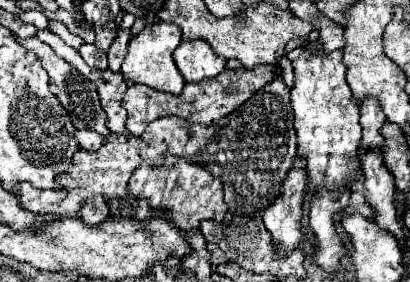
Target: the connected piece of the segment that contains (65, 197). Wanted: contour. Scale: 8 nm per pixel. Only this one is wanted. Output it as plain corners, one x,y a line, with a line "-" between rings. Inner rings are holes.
277,76
269,86
261,88
243,106
239,106
235,112
231,112
227,118
221,118
215,124
209,124
209,126
189,124
189,122
183,122
183,118
179,118
179,116
165,116
165,118
151,122
141,136
133,136
133,134
125,136
125,134
111,132
109,138
105,140
105,144
97,152
79,148
77,154
73,154
71,168
67,168
65,174
63,172
57,174
57,182
61,186
59,190
37,190
31,186
31,188
21,188
17,198
25,210
31,210
35,214
41,214
41,212
43,214
47,214
47,212
77,214
83,200
91,198
93,194
101,194
103,198
125,196
127,194
127,178
135,172
137,166
145,160
149,164
157,164
157,162
161,162
161,158
165,158
165,152
167,152
167,154
173,154
179,158
189,158
189,160
197,162
199,166
207,168
215,178
221,178
227,184
227,186
223,186
225,202
233,214
257,214
257,212
263,212
265,206
269,206
269,202
273,202
273,198
277,198
277,194
281,194
281,182
285,180
285,174
289,172
295,150
297,150
297,136
295,136
295,128
293,128
289,90
283,84
283,78

